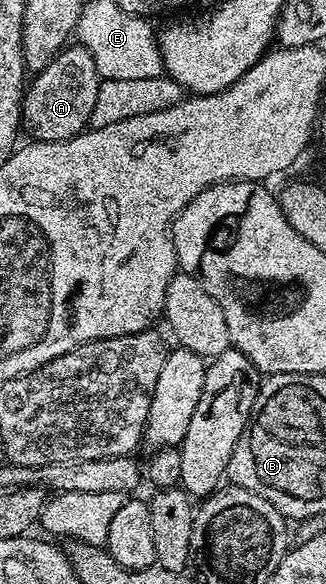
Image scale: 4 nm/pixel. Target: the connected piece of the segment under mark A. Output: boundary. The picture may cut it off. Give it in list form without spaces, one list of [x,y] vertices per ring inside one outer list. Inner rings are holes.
[[[68,44],[50,60],[27,83],[22,103],[22,126],[25,131],[32,133],[31,137],[38,142],[61,142],[85,133],[89,129],[90,112],[94,112],[94,104],[98,100],[98,88],[102,79],[98,68],[94,68],[94,56],[86,52],[79,44]]]

